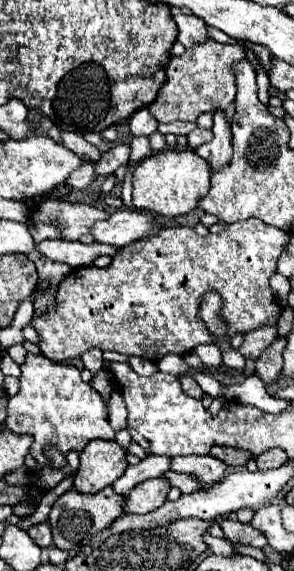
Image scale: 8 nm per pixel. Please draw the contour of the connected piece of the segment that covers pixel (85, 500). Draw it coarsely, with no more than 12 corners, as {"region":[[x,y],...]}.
{"region":[[69,489],[49,513],[53,545],[77,555],[125,497]]}

